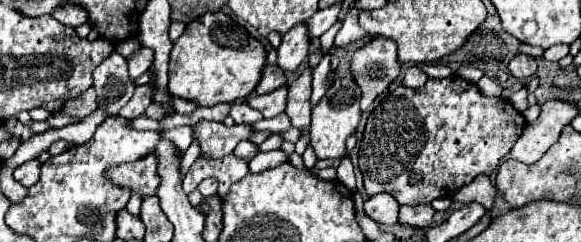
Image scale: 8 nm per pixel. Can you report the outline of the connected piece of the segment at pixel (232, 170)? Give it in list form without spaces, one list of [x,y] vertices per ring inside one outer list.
[[[226,155],[220,159],[196,159],[192,163],[192,167],[188,169],[186,177],[184,177],[184,193],[192,193],[198,183],[206,177],[216,177],[220,181],[220,195],[226,197],[228,189],[232,183],[236,183],[238,179],[242,179],[248,173],[248,161],[240,159],[236,155]]]

